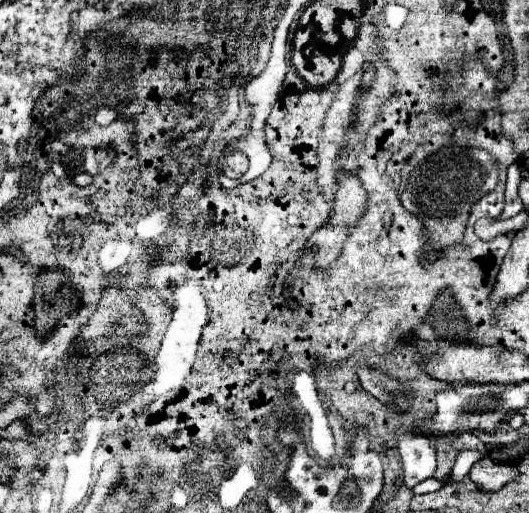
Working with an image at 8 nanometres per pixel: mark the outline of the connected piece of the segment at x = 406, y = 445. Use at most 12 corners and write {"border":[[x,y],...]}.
{"border":[[398,437],[404,485],[434,477],[436,450],[428,437]]}

